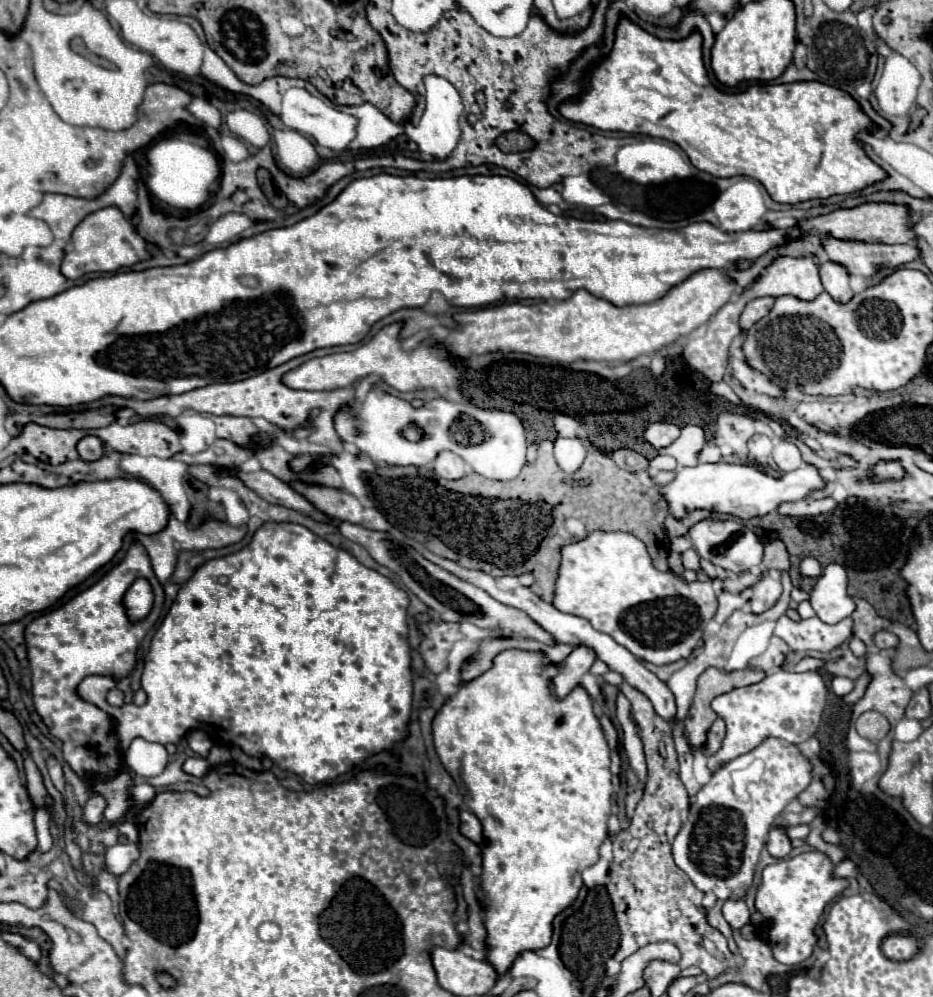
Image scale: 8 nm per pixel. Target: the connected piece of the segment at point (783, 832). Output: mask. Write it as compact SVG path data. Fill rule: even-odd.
M776 823L770 827L770 833L768 833L768 843L766 843L766 849L770 851L770 855L774 857L788 857L790 851L792 851L792 841L788 837L788 827Z

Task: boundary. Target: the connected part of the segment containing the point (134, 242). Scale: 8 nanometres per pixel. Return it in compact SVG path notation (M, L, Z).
M118 207L98 209L86 215L72 233L72 243L62 261L62 275L68 279L78 279L90 271L118 271L120 267L130 267L138 261L150 259L150 243L140 237L134 225Z

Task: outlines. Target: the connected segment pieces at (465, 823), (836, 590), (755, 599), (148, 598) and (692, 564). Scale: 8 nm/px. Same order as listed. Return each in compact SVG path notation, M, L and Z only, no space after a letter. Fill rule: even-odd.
M462 809L462 811L460 811L460 821L462 821L460 831L462 831L468 839L472 839L472 841L478 843L478 845L486 845L486 839L484 839L484 833L482 833L482 823L478 821L478 817L476 817L472 811Z
M830 563L822 569L814 589L810 591L810 603L824 623L838 623L840 619L852 615L856 605L854 599L848 597L846 587L848 577L842 565Z
M762 573L762 577L758 579L758 583L752 585L752 611L754 613L762 613L766 609L770 609L776 599L782 593L782 583L780 579L774 579L770 573Z
M142 577L138 581L134 581L134 585L126 591L122 603L124 603L126 615L130 617L130 621L134 621L134 623L142 621L150 613L152 603L154 603L154 593L152 593L150 583Z
M688 549L688 551L682 553L682 563L684 563L686 569L692 569L692 571L700 569L700 557L692 549Z

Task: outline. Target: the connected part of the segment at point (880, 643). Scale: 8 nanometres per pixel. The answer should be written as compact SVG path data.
M878 631L874 635L874 645L880 649L880 651L886 651L886 649L894 649L898 645L898 637L890 631Z

